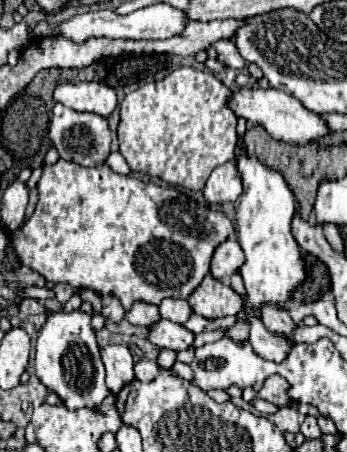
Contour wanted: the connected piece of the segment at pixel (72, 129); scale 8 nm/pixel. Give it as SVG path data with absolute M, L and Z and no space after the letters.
M61 103L53 107L51 123L49 123L49 139L53 141L53 147L59 151L61 159L75 161L83 167L97 167L105 163L109 155L109 145L111 145L111 131L107 125L107 119L97 115L97 113L79 113L73 111Z

